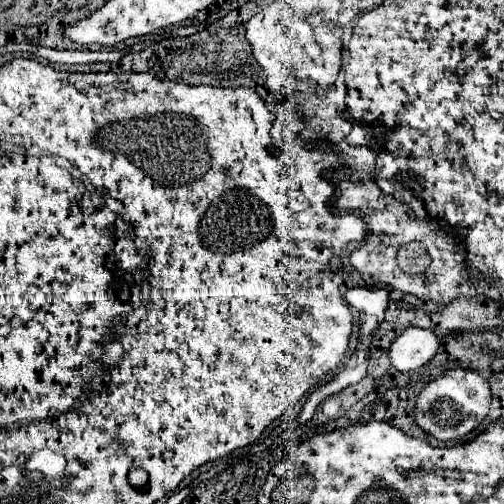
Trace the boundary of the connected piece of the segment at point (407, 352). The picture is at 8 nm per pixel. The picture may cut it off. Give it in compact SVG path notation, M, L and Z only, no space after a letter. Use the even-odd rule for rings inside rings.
M408 327L390 345L390 359L398 371L406 373L426 365L436 355L438 347L438 337L430 329Z

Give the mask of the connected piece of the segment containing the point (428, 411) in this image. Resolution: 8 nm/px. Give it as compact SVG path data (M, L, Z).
M450 369L444 371L440 377L432 379L416 401L416 421L418 425L434 435L440 441L460 439L474 431L482 419L488 415L490 409L490 385L472 369Z

